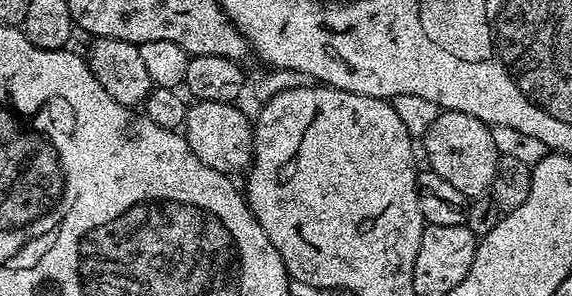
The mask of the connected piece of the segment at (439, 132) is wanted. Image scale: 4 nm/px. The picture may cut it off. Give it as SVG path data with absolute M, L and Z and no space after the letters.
M441 110L439 117L422 137L422 143L423 158L424 155L428 158L427 166L438 173L438 177L450 181L458 193L475 197L491 192L501 153L494 145L492 128L481 119L470 117L470 113Z

